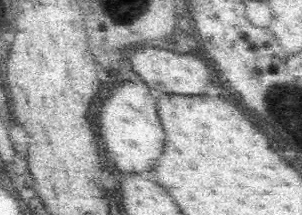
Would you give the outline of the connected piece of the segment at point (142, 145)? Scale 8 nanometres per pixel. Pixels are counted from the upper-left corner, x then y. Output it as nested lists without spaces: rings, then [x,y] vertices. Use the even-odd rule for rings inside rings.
[[[133,79],[118,82],[118,86],[109,93],[108,100],[98,111],[99,131],[106,141],[107,156],[113,161],[113,168],[118,174],[140,175],[158,168],[158,160],[164,154],[166,131],[158,110],[158,93],[154,92],[144,80]]]

